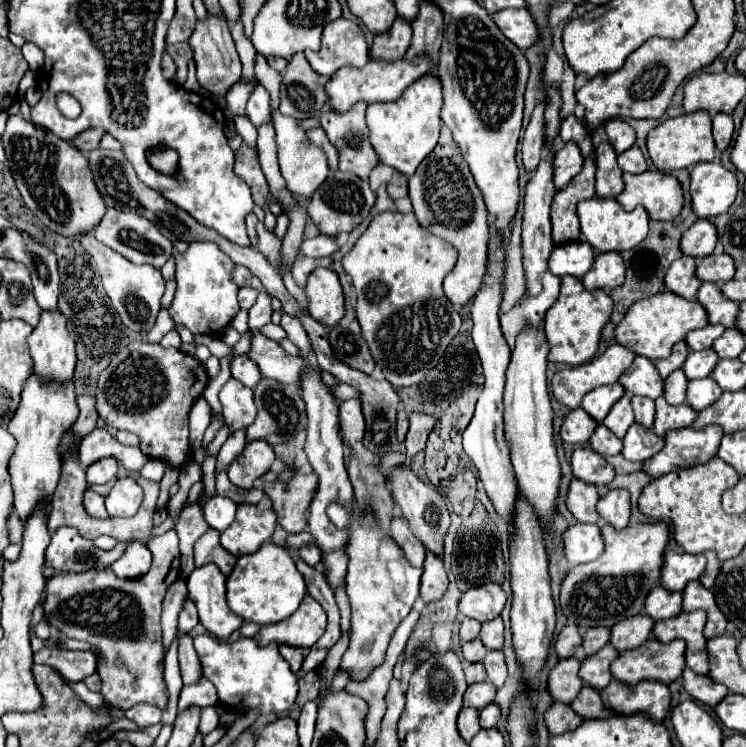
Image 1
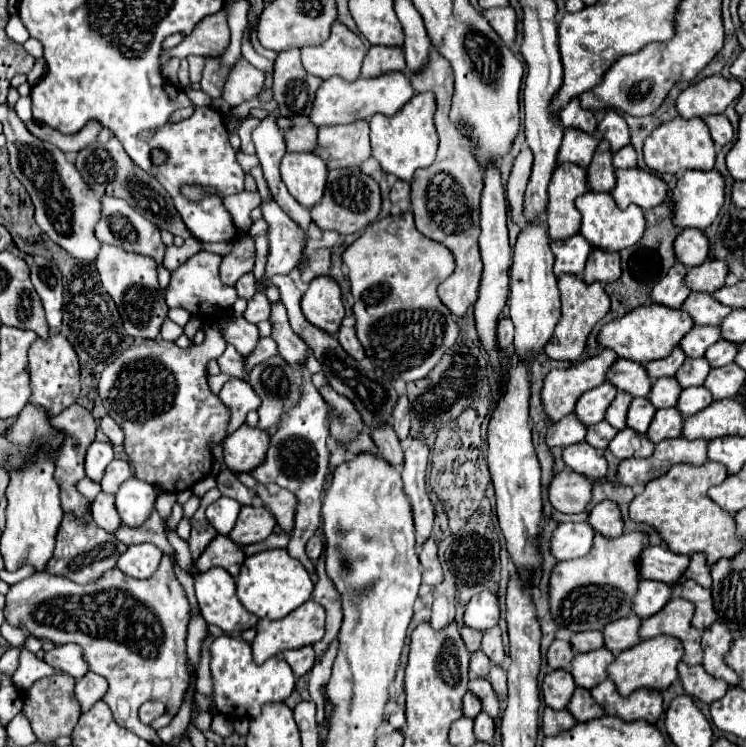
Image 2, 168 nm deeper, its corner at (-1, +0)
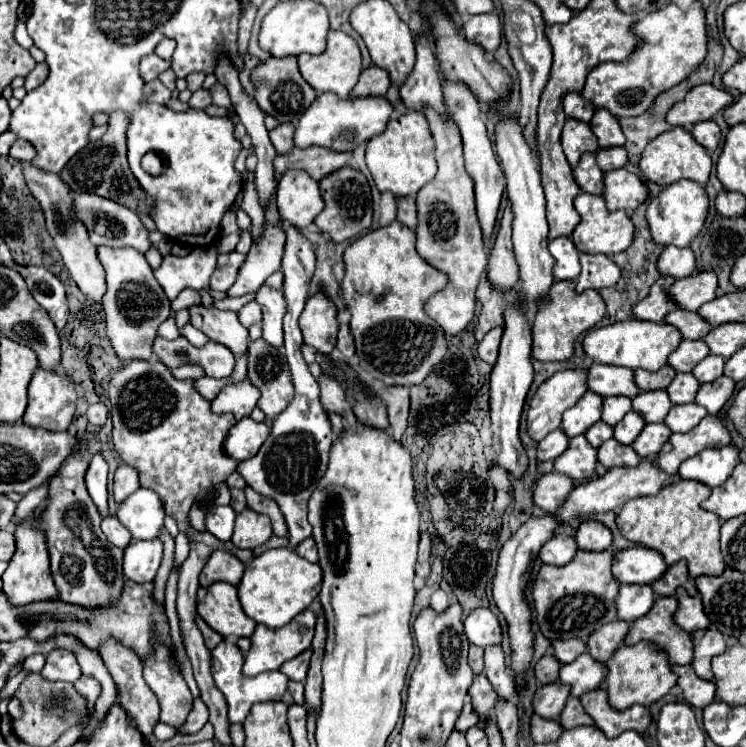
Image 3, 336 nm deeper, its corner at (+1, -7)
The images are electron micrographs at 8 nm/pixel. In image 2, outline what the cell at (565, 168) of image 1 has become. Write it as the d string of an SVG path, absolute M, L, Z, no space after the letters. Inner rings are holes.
M566 129L564 131L564 141L562 141L560 151L558 151L558 165L564 165L566 161L572 161L578 167L586 169L590 165L592 157L594 157L596 145L598 145L596 135L582 133L578 129Z

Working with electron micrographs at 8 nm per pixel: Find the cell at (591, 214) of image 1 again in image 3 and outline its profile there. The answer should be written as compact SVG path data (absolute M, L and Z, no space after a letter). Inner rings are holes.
M580 192L574 198L574 208L580 214L580 224L574 228L574 232L570 234L572 242L576 244L576 248L580 252L588 252L588 254L618 254L624 252L630 244L632 244L632 222L630 216L624 210L616 210L616 212L608 212L604 198L602 196L594 196L594 194L584 194Z

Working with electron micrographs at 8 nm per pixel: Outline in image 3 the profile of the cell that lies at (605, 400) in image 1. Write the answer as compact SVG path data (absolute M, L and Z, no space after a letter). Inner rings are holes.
M586 392L570 410L562 416L562 430L568 438L584 434L592 424L600 420L602 414L602 400L600 394Z

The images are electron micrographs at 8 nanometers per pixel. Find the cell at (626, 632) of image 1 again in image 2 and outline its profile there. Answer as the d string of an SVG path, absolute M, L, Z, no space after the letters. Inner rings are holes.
M628 615L628 617L622 617L618 621L612 621L604 629L604 645L614 655L638 645L640 643L640 635L638 635L640 623L642 623L642 619L638 619L636 615Z

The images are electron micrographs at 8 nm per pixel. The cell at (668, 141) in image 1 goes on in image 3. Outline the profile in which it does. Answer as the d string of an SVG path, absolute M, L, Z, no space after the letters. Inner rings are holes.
M672 128L668 132L660 134L656 140L652 140L648 144L648 148L644 148L642 160L640 160L640 170L644 172L644 176L650 182L656 182L658 186L668 186L682 178L694 180L694 182L706 186L710 168L712 168L712 160L708 156L708 152L700 144L696 144L696 140L692 140L692 136L682 128Z

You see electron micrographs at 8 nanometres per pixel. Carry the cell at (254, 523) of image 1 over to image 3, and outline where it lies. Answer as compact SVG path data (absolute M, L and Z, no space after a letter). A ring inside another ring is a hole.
M250 508L240 512L236 516L234 524L234 534L232 534L232 544L236 548L256 548L264 544L272 536L272 526L270 518L264 514L258 514Z

